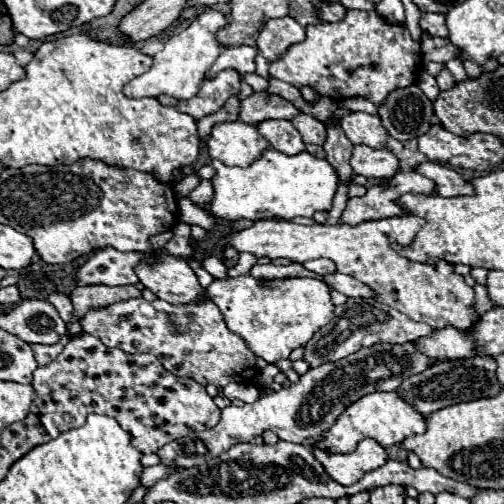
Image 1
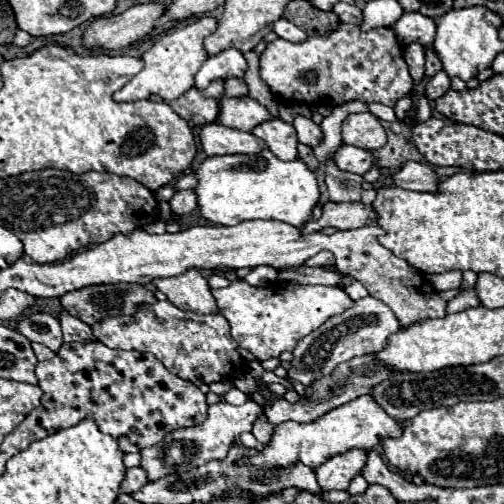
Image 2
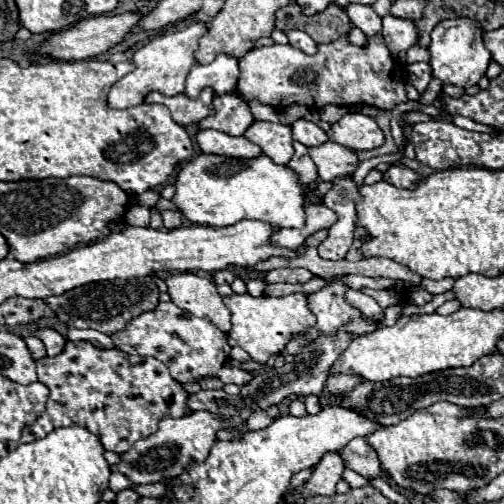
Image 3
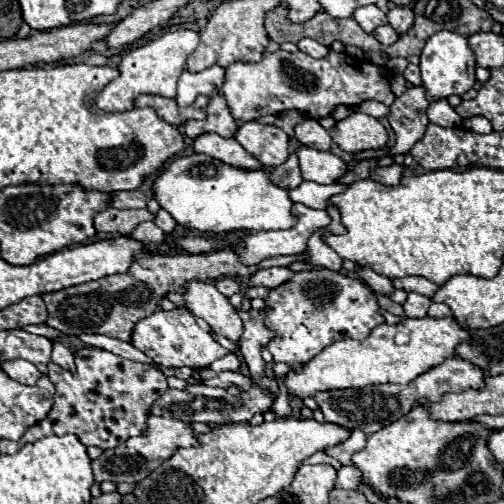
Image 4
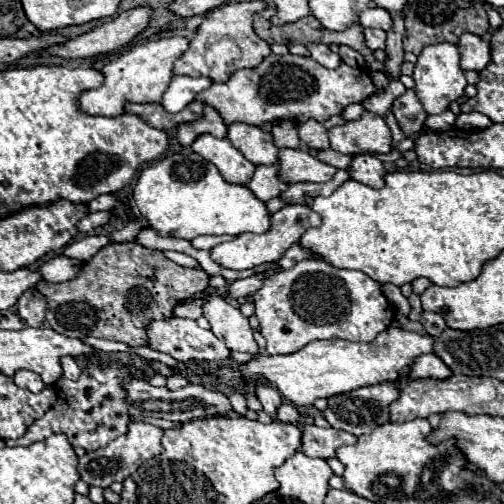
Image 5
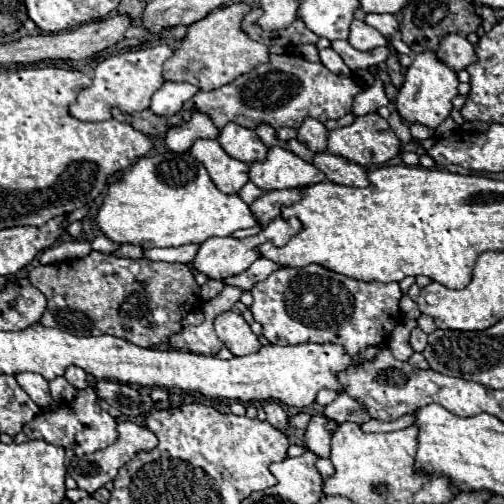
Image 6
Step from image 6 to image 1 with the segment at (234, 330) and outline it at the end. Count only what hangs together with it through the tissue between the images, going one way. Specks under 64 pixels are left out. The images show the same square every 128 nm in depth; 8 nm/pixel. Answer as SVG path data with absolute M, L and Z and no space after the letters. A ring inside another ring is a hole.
M156 256L154 266L138 264L136 274L148 290L170 304L200 304L206 296L188 262L174 256Z

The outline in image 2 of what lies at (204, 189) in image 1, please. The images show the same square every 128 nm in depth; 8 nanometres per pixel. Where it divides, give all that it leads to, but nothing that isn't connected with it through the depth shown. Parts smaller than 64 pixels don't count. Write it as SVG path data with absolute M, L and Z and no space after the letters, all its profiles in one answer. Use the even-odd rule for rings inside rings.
M182 190L182 192L176 192L168 204L172 212L178 216L190 214L196 208L196 196L192 196L192 190Z

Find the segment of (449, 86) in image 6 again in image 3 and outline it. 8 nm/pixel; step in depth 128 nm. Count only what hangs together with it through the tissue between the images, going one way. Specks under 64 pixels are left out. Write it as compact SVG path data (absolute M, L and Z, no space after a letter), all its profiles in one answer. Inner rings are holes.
M458 18L458 20L444 20L432 30L432 42L428 46L430 50L430 68L432 76L438 78L442 84L454 84L458 88L468 88L478 84L478 80L484 76L488 64L490 64L490 52L484 48L482 42L482 28L476 24L476 20L470 18Z

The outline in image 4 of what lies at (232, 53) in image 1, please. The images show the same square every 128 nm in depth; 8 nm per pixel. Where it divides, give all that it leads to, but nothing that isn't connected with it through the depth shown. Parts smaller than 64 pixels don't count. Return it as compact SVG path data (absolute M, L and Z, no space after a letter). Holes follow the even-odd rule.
M212 66L206 68L202 72L188 72L184 70L180 80L178 80L178 90L176 90L176 104L188 106L196 100L196 96L204 94L204 96L214 96L220 88L220 84L224 82L224 68L222 66Z

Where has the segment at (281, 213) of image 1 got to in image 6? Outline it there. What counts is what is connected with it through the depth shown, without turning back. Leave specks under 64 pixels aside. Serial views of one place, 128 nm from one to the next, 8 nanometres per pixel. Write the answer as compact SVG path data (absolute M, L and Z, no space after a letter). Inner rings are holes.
M164 152L156 156L142 156L116 182L108 186L102 206L94 218L96 230L116 244L136 244L148 248L178 248L184 244L202 244L208 236L232 236L240 228L256 226L250 208L236 194L222 194L210 180L206 168L190 156L190 152Z

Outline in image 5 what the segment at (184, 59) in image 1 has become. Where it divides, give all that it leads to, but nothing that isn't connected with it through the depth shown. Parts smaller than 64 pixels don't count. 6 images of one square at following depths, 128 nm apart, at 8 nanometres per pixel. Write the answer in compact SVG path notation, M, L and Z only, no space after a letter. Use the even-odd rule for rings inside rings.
M182 36L162 38L154 42L146 42L140 46L130 48L120 58L108 62L100 72L104 74L104 82L98 88L86 90L80 96L80 112L90 116L106 116L114 118L124 114L126 102L138 102L138 104L154 104L160 102L160 96L164 94L164 88L168 88L172 80L172 64L176 58L180 58L188 48L188 40Z

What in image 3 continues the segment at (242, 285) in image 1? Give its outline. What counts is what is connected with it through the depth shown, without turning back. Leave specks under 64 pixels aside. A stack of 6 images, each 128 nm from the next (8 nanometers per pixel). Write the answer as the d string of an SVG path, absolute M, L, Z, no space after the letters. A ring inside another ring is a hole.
M348 290L348 300L352 300L352 304L356 304L356 308L360 308L366 316L374 318L376 322L380 322L384 318L384 310L378 306L378 302L374 298L366 296L364 292ZM232 294L230 298L224 298L224 304L232 314L232 330L228 334L236 340L236 344L242 350L250 354L254 362L260 362L260 364L266 364L266 360L272 354L280 352L292 334L306 332L314 324L312 312L308 312L306 294L290 294L282 298L272 298L272 296L252 298L250 294L244 294L244 296Z

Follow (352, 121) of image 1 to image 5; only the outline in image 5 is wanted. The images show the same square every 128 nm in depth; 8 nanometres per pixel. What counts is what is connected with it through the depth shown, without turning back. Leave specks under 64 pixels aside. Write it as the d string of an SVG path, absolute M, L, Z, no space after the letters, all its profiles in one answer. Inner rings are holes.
M366 112L360 120L336 126L330 132L332 150L342 154L388 154L392 150L390 128L384 118Z

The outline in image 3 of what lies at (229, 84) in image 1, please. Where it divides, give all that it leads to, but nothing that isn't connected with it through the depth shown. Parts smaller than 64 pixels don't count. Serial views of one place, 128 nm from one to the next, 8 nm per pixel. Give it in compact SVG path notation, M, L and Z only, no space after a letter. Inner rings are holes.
M206 88L200 94L200 98L196 98L196 100L192 100L192 98L184 96L184 94L168 98L168 96L162 96L158 92L150 92L144 98L144 102L148 102L148 104L154 104L154 102L164 104L170 110L174 122L180 124L180 126L186 126L186 124L196 124L198 120L212 114L212 98L214 98L212 90Z

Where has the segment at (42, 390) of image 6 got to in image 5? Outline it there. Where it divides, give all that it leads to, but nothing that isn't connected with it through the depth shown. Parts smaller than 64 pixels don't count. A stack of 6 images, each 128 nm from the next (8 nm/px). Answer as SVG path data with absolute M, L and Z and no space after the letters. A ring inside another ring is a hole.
M20 370L14 374L14 382L20 386L20 388L26 388L30 392L42 392L46 388L46 384L40 380L40 376L36 372L30 372L30 370Z

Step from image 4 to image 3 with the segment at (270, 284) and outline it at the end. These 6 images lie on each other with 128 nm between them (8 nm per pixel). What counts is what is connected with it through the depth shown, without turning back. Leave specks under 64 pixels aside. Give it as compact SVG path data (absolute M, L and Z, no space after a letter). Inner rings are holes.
M276 268L276 270L270 270L266 276L264 276L264 282L266 284L272 284L272 282L290 282L290 284L298 284L298 282L308 282L312 280L314 274L308 272L306 268Z

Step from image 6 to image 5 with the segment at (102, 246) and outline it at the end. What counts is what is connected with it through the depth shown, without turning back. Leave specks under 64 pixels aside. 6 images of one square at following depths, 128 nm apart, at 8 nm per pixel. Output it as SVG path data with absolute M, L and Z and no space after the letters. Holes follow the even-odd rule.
M138 218L138 220L128 222L122 230L116 230L116 232L108 234L108 238L110 238L110 242L112 242L112 244L134 242L134 240L136 240L136 236L138 236L138 232L140 232L144 226L146 226L146 220L144 220L144 218Z

